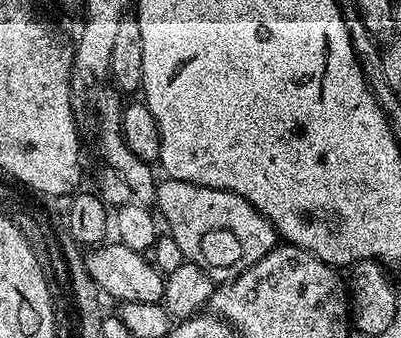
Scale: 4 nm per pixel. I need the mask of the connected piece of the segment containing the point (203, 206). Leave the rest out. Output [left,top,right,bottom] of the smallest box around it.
[154,179,280,283]

